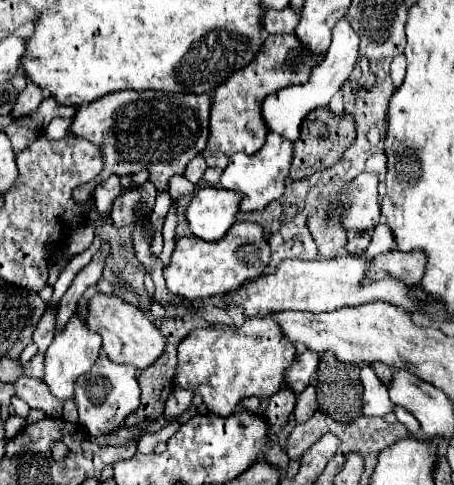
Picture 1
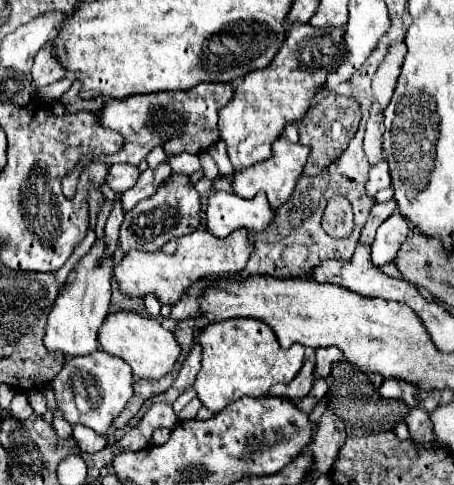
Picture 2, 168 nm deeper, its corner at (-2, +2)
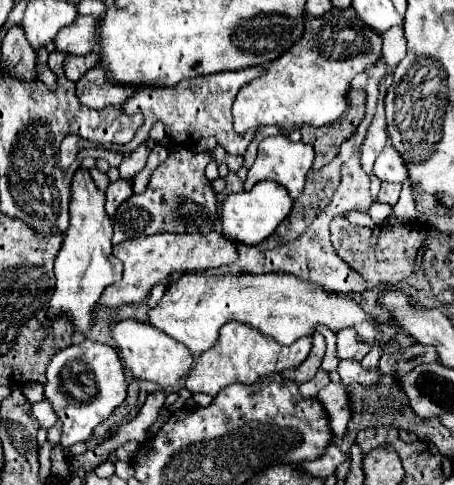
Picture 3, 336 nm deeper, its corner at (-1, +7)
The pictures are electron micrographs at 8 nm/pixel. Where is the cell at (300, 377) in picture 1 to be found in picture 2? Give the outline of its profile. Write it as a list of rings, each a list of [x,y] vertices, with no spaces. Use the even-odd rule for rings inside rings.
[[[321,347],[319,351],[315,351],[315,377],[327,377],[333,361],[343,361],[337,347]]]

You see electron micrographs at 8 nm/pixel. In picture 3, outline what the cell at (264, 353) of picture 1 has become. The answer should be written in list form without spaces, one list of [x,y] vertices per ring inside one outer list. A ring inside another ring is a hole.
[[[228,322],[222,326],[218,342],[198,358],[196,366],[184,378],[184,386],[192,394],[204,392],[204,394],[216,396],[228,384],[234,384],[234,382],[254,384],[258,378],[268,376],[272,372],[296,368],[298,364],[302,364],[308,358],[310,348],[312,348],[312,336],[304,336],[304,338],[296,340],[292,346],[282,346],[282,344],[276,344],[276,340],[260,334],[258,330],[252,330],[250,326],[238,324],[238,322]]]

